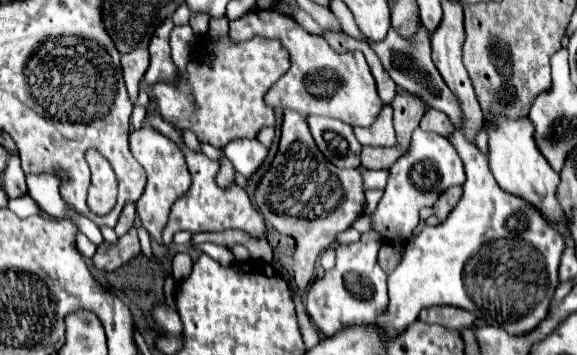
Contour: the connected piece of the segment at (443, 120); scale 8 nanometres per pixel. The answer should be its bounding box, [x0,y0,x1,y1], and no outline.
[421,108,455,136]

